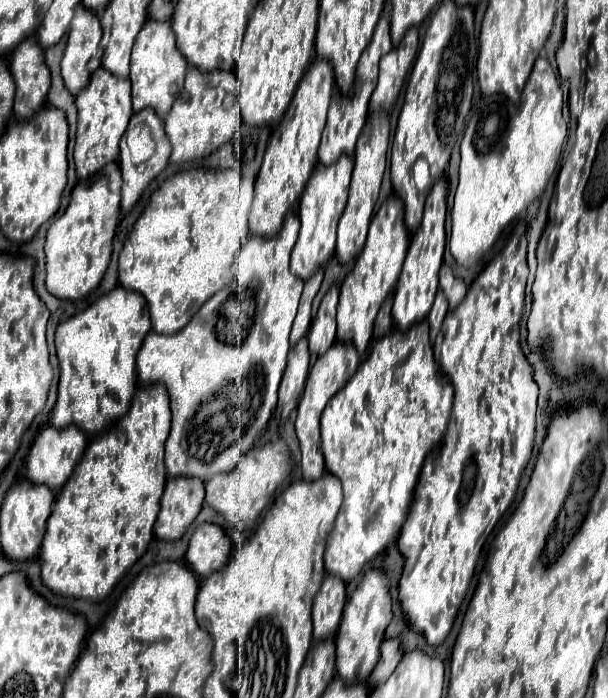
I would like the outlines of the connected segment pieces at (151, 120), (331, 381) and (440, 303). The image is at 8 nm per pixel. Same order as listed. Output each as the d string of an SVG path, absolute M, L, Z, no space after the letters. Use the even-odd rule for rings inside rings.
M144 109L132 117L132 123L146 123L150 129L150 135L154 139L154 153L142 161L134 163L130 157L130 149L126 145L126 139L122 139L122 153L120 153L120 171L122 171L122 201L120 201L120 213L126 215L130 209L138 203L146 187L152 179L158 177L158 173L168 165L168 153L170 145L164 133L164 123L156 115L154 109Z
M336 341L332 345L332 349L328 349L324 355L320 355L318 361L314 363L314 367L310 369L304 393L298 403L298 417L296 417L296 435L298 435L300 447L302 447L304 481L316 481L326 473L324 455L320 451L320 415L322 415L328 399L348 383L348 379L356 373L358 365L360 365L360 355L356 353L356 347Z
M438 291L436 301L434 301L434 307L432 307L430 315L428 315L428 323L430 323L430 337L432 337L432 339L438 335L438 331L440 331L440 327L442 327L442 321L444 321L444 317L446 317L446 313L448 313L448 301L446 301L444 293L442 293L442 291Z

